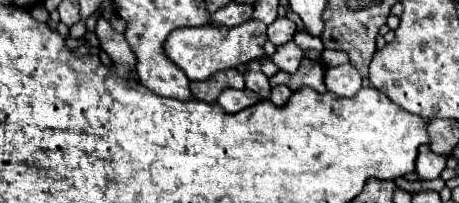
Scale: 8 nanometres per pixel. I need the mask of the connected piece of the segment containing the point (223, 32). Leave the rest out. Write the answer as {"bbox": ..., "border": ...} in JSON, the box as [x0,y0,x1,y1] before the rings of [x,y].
{"bbox":[165,21,267,81],"border":[[[245,21],[237,27],[187,27],[175,29],[165,41],[165,55],[185,71],[191,81],[205,81],[213,73],[233,69],[241,63],[249,63],[253,59],[263,59],[263,45],[267,41],[267,25],[261,21]]]}

